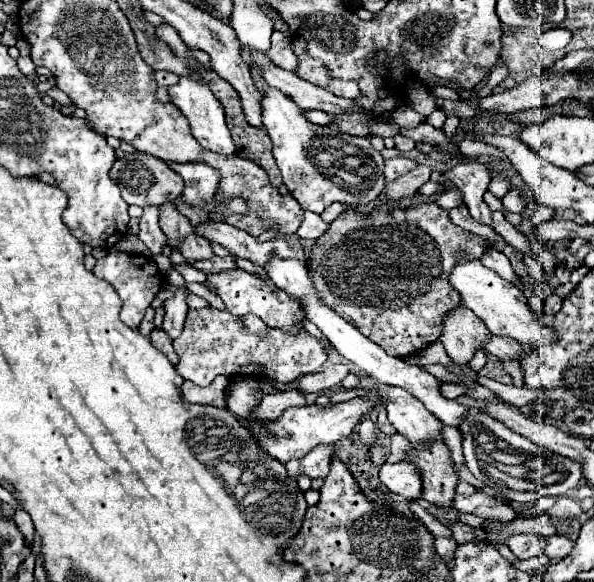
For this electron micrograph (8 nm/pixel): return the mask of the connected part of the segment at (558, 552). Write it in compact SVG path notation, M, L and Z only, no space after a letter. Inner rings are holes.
M555 534L555 536L547 538L547 546L545 546L543 552L545 552L551 560L561 560L561 558L565 558L565 556L573 550L573 544L575 544L573 538Z

